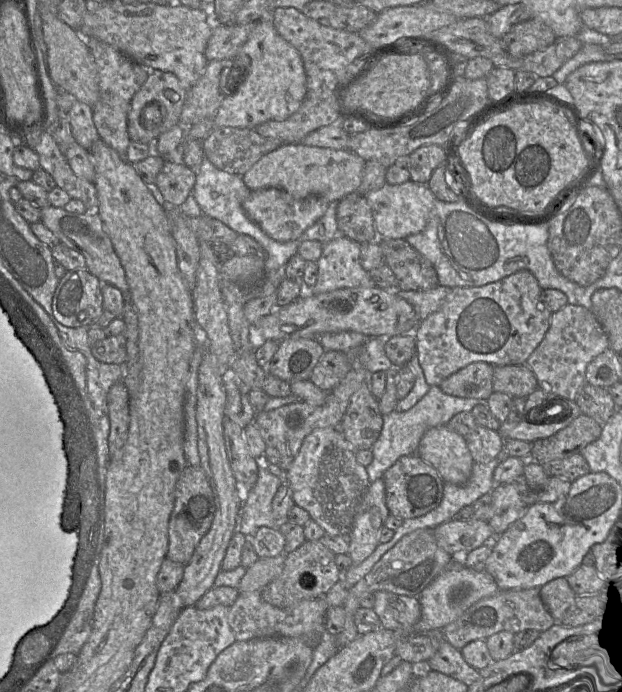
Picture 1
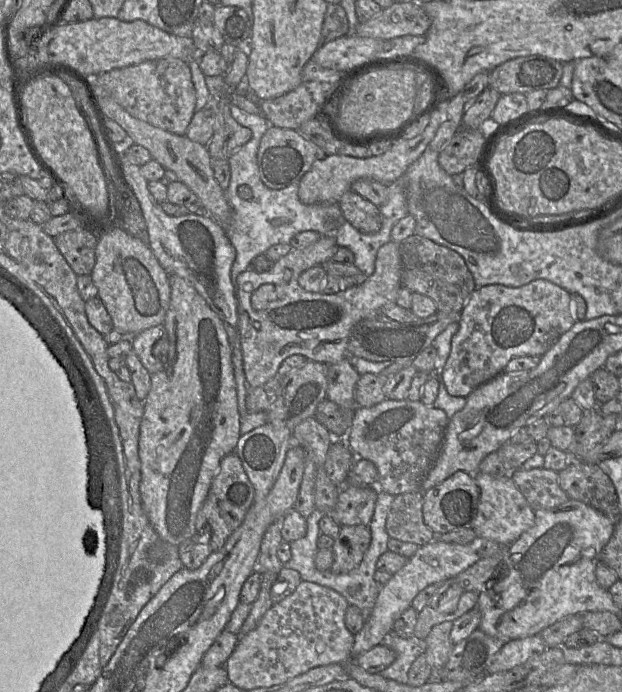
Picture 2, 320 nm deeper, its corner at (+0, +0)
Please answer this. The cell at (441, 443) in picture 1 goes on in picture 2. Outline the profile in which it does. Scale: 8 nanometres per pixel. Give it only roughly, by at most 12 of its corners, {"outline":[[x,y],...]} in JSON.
{"outline":[[478,472],[473,528],[509,546],[533,526],[535,511],[509,474]]}

